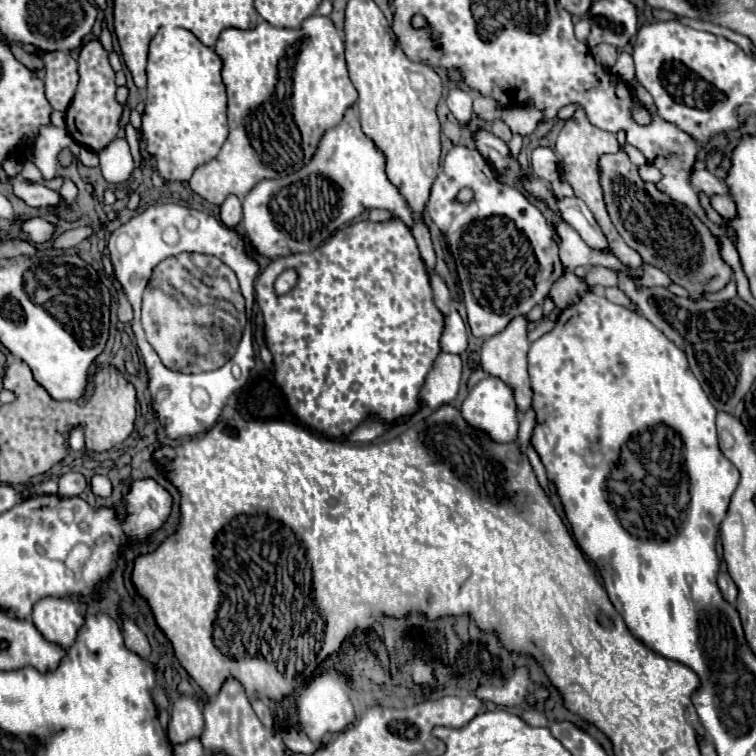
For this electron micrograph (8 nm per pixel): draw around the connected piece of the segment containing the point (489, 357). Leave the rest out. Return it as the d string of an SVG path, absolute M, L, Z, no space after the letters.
M518 316L514 318L500 334L490 336L488 340L484 340L482 344L482 352L480 352L480 366L488 376L500 378L502 382L508 382L508 386L512 386L514 398L516 398L516 406L520 412L526 412L532 404L532 390L530 390L530 378L528 378L528 364L526 364L526 352L530 348L528 336L526 336L526 318Z

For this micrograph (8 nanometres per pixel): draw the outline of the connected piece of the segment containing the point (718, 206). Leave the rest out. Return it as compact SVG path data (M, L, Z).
M714 194L714 196L710 196L710 204L724 218L734 218L736 216L736 204L732 202L732 198L728 194Z

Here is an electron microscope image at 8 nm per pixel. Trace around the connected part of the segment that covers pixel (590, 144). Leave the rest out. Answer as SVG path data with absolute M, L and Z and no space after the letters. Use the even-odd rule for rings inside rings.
M576 108L576 112L564 122L564 128L556 140L556 150L560 154L560 166L562 166L562 178L572 186L576 198L584 200L586 206L592 210L596 222L600 224L606 240L608 240L608 254L616 256L622 264L626 264L628 268L640 268L644 262L640 258L640 254L636 250L632 250L630 246L626 246L626 242L620 238L618 230L612 226L612 220L606 212L606 204L604 204L604 194L600 190L600 172L598 172L598 156L600 154L613 154L620 150L620 144L617 137L610 132L604 132L596 126L592 126L586 118L586 112L582 108Z

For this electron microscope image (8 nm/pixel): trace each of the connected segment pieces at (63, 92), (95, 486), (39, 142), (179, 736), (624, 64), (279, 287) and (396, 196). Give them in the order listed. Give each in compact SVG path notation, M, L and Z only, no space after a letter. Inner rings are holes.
M46 52L44 82L46 98L54 110L67 110L78 84L78 64L68 52Z
M95 475L90 481L90 487L96 496L106 498L112 493L112 484L106 475ZM98 480L102 480L102 482L98 482Z
M42 126L38 132L38 138L34 140L30 152L28 152L28 160L34 162L42 176L46 180L52 180L56 176L56 156L62 148L70 146L72 138L68 134L66 128L56 128L56 126Z
M180 696L172 704L172 714L168 722L168 740L172 745L185 743L190 738L200 736L202 728L204 718L198 704L188 696Z
M622 52L614 64L614 74L618 74L625 83L630 83L635 77L633 57L627 52Z
M294 270L284 271L275 281L274 289L277 295L284 295L290 291L290 288L294 288L296 284L296 272Z
M352 108L336 128L322 136L316 156L302 170L286 178L262 180L248 192L242 206L242 224L252 248L270 260L296 252L312 252L324 238L330 238L340 226L370 208L390 210L410 228L414 224L400 190L386 178L382 152L362 132Z

